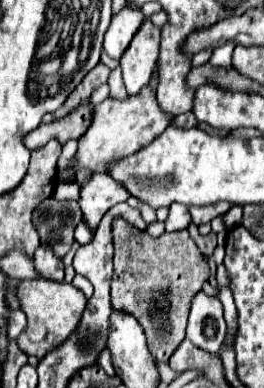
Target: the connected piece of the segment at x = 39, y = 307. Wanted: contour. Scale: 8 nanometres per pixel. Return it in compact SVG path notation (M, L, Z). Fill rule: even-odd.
M32 279L32 281L20 281L18 289L16 289L16 295L18 295L18 301L20 301L20 307L22 311L26 313L26 319L28 319L28 327L24 333L18 335L18 347L28 353L28 355L36 355L38 359L44 357L50 349L58 347L78 325L80 317L82 317L82 311L86 307L86 297L82 291L78 291L74 285L68 285L68 283L56 283L56 281L50 281L50 279ZM36 321L46 321L48 323L48 337L34 345L30 339L28 339L28 329L36 323Z

